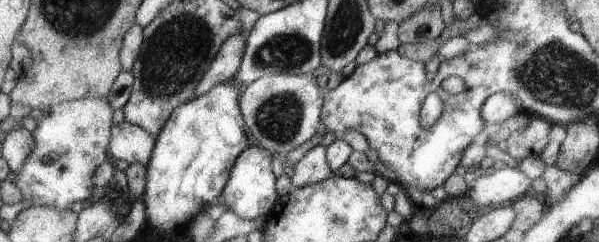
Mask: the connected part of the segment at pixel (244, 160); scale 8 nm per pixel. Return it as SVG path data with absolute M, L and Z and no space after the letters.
M260 146L248 147L244 150L235 165L231 169L231 178L223 189L220 203L226 203L229 209L233 209L238 215L246 219L254 219L259 215L267 215L274 209L279 195L276 193L276 176L272 172L271 152Z

